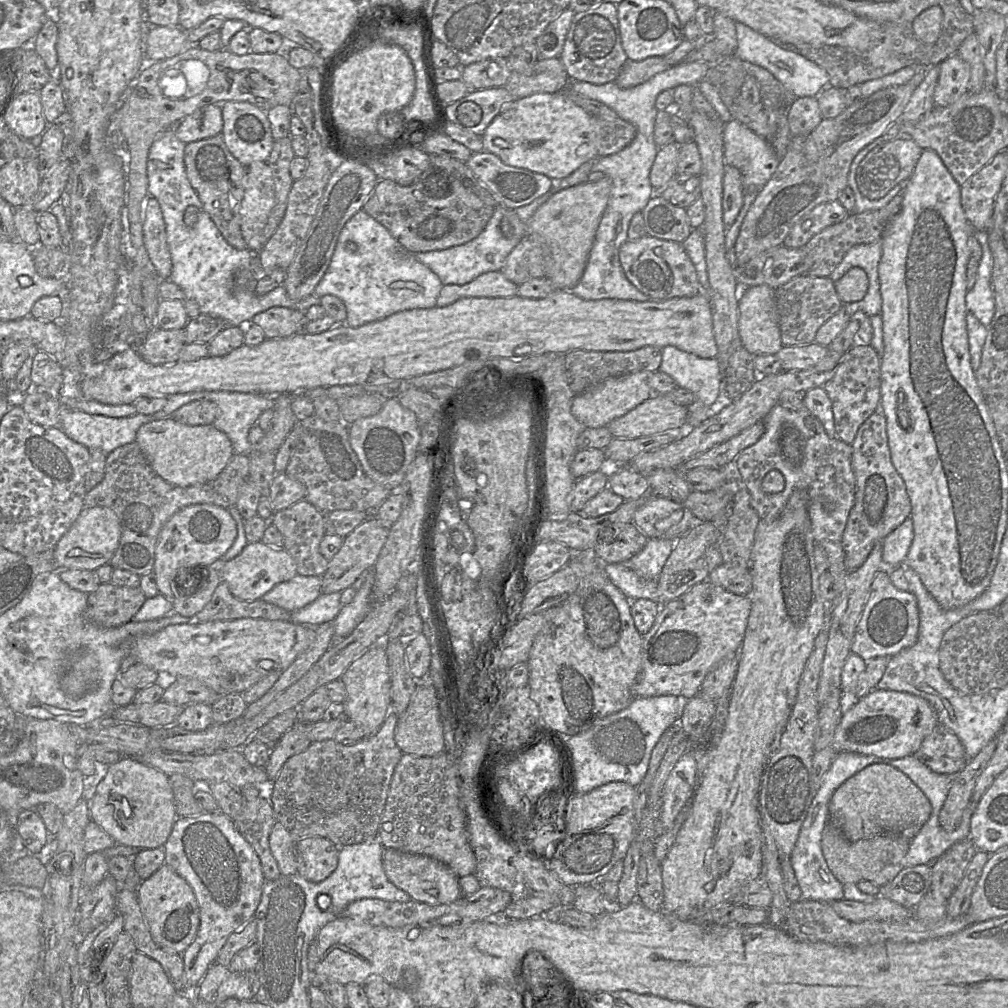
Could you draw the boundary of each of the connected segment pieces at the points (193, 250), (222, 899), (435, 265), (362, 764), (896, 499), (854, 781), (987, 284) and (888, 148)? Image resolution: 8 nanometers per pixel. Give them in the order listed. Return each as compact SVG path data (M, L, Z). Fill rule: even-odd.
M165 130L154 140L147 162L148 194L158 200L166 226L167 243L172 259L169 280L182 289L186 299L197 303L200 314L219 318L227 326L245 327L256 314L272 307L295 308L305 314L311 306L321 305L320 298L313 294L297 303L292 301L282 285L262 296L249 289L234 287L235 271L240 268L251 268L256 271L254 255L258 254L249 249L237 250L224 239L187 177L185 147L186 144L175 136L173 130ZM156 161L167 164L168 168L159 169ZM189 206L198 209L198 222L193 227L187 226L183 219Z
M220 811L197 817L176 817L163 847L165 863L191 886L199 907L197 933L181 954L184 991L180 992L191 994L215 962L228 937L254 918L265 877L253 847L238 832L233 820Z
M591 159L583 163L569 176L562 179L552 179L551 188L545 194L533 200L530 204L518 208L508 208L505 206L495 207L494 213L484 230L475 239L465 244L444 250L415 253L414 255L416 259L430 268L439 277L443 285L464 285L483 273L500 271L507 256L527 234L527 223L535 211L553 194L559 192L560 190L587 182L588 176L592 173L593 165L594 159ZM503 217L506 217L512 226L513 234L511 237L504 237L499 229L499 223Z
M390 711L376 733L353 745L343 745L334 739L311 742L308 748L290 757L272 783L270 804L274 817L298 842L308 836L330 840L339 849L378 839L380 819L386 804L394 769L403 752L395 742L398 715Z
M874 412L861 425L851 447L856 494L842 540L844 564L849 572L858 569L866 561L873 547L882 543L889 533L911 517L912 511L905 482L892 463L883 413Z
M871 764L848 778L833 794L829 803L829 821L851 842L881 833L901 833L914 838L928 820L931 804L922 790L902 771L888 764Z
M974 231L981 246L982 256L978 267L977 280L966 294L967 312L972 313L979 322L988 327L995 314L995 299L992 288L993 260L988 244L988 233Z
M899 136L876 146L864 157L856 170L860 192L870 200L881 199L897 184L911 177L922 151L915 141L906 136Z

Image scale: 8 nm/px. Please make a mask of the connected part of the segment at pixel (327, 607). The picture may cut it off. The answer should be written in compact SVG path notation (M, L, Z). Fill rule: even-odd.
M341 592L321 594L309 605L291 612L290 621L311 626L334 621L343 607L340 598Z

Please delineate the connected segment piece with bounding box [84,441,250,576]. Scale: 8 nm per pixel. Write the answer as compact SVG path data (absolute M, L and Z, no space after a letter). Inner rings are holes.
M134 441L122 445L106 456L103 479L84 498L84 507L106 507L117 516L121 536L109 564L138 576L153 571L158 534L164 524L182 508L194 504L213 504L225 509L236 505L239 490L248 480L250 459L235 454L221 473L209 482L189 487L172 485L162 479L149 465Z

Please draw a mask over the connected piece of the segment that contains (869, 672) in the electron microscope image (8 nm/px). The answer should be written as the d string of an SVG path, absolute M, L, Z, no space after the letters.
M879 656L867 661L867 667L859 676L856 685L853 688L853 694L842 693L842 713L846 708L852 706L860 697L877 688L878 682L882 678L890 658L891 657L887 656Z

